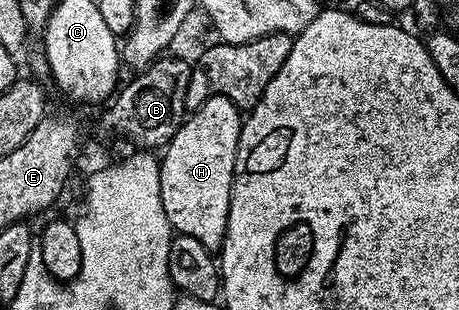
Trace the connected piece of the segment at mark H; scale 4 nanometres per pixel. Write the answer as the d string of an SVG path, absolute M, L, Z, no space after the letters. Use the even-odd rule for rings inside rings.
M210 94L209 100L181 124L180 131L171 137L159 159L159 185L167 221L176 234L195 237L199 245L214 253L220 252L227 233L227 213L242 122L242 112L227 97Z

